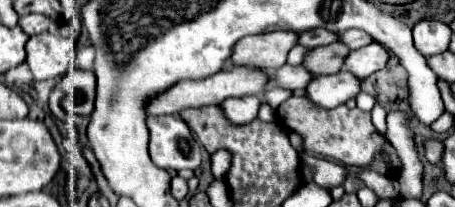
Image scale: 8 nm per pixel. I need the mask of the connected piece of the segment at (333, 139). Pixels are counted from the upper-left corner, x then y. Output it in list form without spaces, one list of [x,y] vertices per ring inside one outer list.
[[[291,97],[277,107],[277,117],[287,129],[303,137],[303,147],[307,153],[333,157],[343,165],[355,165],[355,167],[369,167],[377,155],[385,153],[391,167],[395,171],[401,169],[401,161],[393,145],[389,145],[389,141],[381,133],[377,133],[377,129],[371,123],[369,111],[361,111],[357,107],[349,109],[347,105],[321,109],[319,105],[313,105],[307,97]]]

